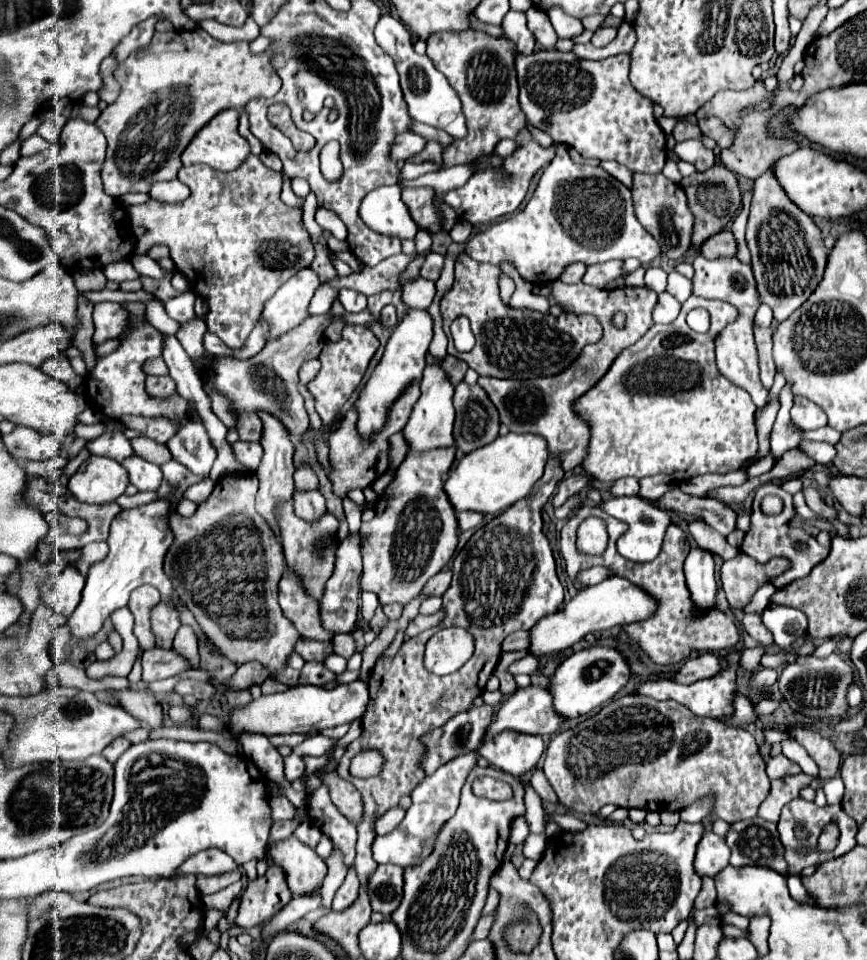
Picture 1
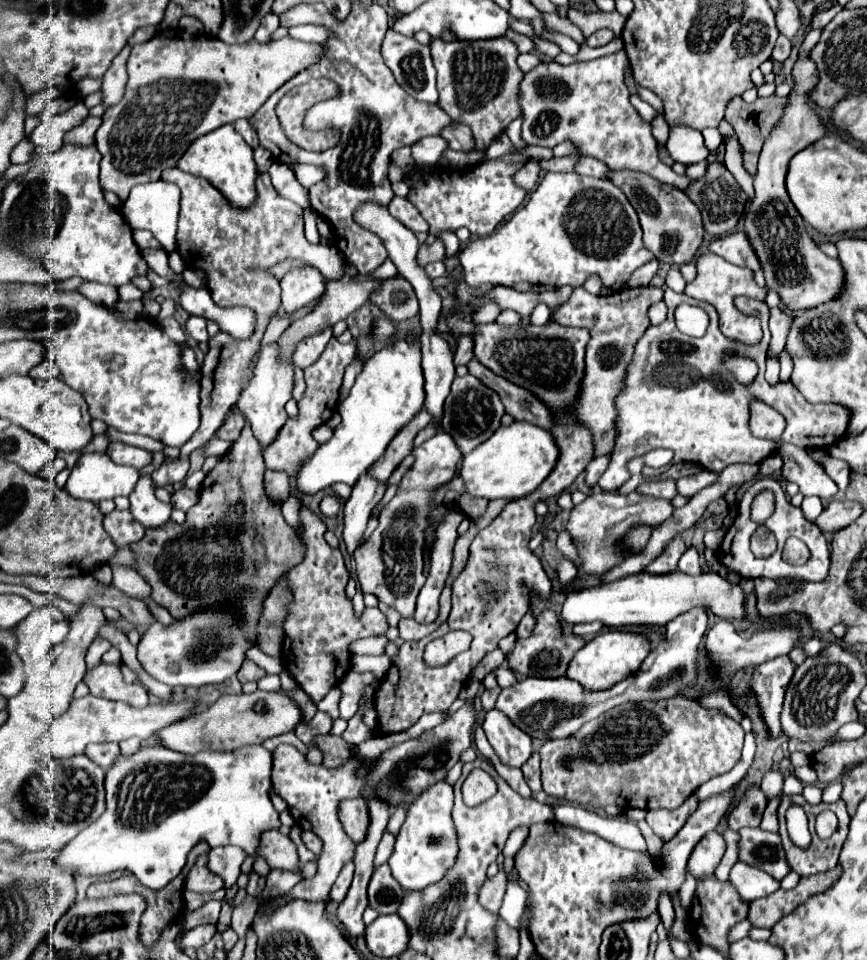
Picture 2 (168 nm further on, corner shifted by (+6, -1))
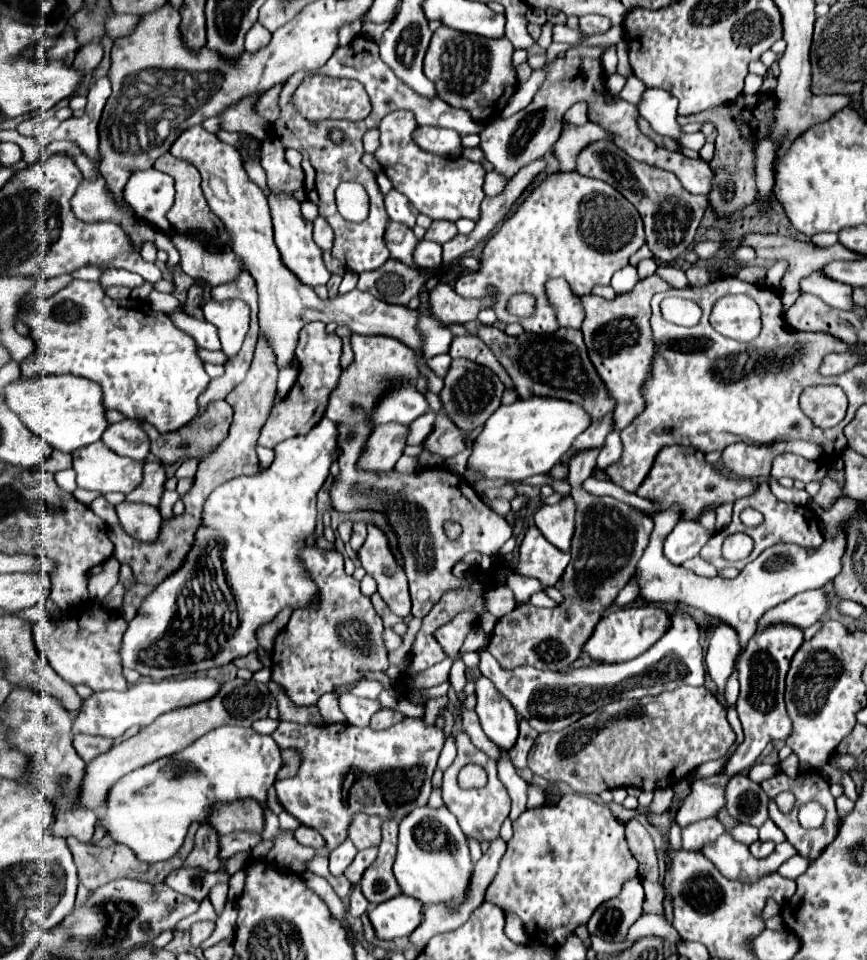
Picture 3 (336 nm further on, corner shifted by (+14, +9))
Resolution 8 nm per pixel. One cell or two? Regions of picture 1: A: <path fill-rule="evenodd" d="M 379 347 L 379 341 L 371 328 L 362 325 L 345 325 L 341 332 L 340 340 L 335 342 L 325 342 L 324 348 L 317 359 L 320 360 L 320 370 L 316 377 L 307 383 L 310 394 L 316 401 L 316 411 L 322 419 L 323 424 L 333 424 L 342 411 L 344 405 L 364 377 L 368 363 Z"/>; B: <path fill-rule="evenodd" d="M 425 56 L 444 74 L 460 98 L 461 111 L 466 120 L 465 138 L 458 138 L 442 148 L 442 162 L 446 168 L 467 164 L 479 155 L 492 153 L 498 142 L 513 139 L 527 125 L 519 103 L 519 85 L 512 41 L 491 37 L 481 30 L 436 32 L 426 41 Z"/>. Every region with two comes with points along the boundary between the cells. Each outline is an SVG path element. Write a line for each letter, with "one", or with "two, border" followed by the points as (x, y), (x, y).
A: one
B: one

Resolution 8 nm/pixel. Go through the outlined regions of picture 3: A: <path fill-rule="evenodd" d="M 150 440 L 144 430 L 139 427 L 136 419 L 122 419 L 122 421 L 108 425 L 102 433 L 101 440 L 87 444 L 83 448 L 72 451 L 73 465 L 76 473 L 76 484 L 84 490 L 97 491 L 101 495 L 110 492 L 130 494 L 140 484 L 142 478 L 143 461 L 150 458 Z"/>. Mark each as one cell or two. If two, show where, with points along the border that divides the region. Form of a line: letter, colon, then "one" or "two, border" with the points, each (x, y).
A: two, border (101, 440), (107, 447), (120, 455), (126, 455), (142, 462)

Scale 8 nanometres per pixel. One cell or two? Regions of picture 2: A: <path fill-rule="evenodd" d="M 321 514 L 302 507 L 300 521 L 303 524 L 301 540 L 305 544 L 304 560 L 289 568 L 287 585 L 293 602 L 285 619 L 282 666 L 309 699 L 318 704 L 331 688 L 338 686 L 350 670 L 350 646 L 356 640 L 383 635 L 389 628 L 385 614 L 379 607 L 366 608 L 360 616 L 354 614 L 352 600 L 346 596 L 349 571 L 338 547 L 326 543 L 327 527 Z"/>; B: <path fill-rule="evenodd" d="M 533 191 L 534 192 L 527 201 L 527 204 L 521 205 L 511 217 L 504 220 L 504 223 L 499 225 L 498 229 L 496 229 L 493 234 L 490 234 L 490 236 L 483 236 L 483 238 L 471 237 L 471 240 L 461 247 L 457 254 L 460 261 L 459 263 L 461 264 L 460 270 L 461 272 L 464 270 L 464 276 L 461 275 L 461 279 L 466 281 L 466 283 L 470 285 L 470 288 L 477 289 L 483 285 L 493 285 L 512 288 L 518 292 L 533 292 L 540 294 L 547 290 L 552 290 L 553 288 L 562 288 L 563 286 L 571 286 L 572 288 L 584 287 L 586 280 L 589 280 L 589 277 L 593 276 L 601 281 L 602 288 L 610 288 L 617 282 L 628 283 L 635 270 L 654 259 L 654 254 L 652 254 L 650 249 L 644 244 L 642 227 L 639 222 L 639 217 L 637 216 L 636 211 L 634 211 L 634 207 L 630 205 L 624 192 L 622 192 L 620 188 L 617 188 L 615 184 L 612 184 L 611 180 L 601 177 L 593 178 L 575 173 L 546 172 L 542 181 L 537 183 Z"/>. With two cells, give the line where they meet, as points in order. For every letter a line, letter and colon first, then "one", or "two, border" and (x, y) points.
A: one
B: one

